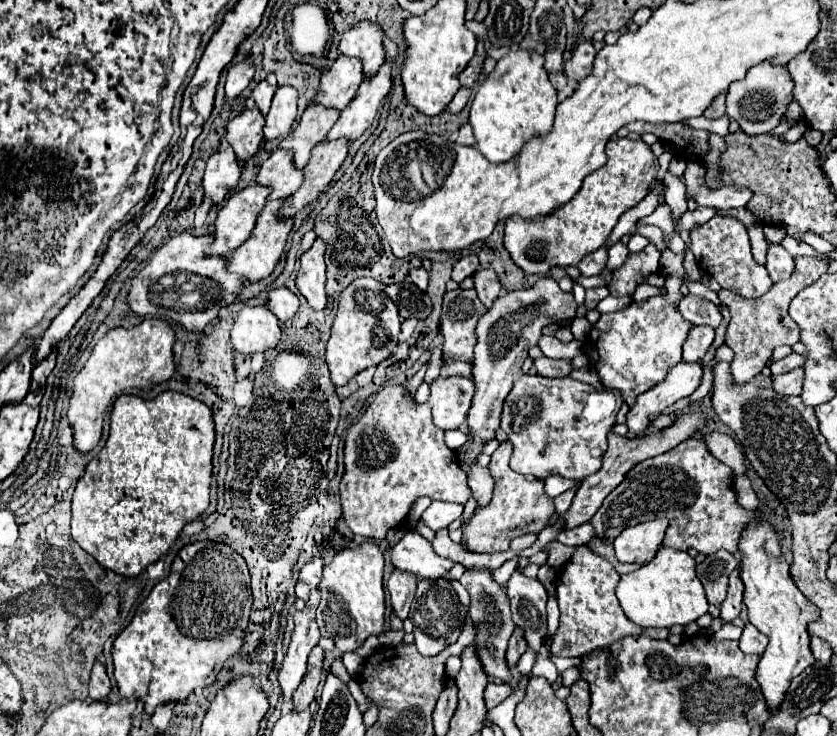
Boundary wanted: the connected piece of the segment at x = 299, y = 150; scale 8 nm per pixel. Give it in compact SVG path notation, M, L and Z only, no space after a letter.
M309 104L303 112L297 128L279 142L279 148L293 152L293 166L303 168L311 156L311 148L319 144L333 128L339 114L321 104Z

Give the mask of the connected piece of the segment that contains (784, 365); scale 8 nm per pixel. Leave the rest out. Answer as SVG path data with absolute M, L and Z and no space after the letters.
M791 352L789 356L785 356L785 358L769 364L771 374L785 374L785 372L789 372L793 368L799 368L799 366L803 366L803 356L797 354L797 352Z

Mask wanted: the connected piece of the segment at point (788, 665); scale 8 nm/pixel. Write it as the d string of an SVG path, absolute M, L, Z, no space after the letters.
M753 520L745 528L739 542L739 560L745 584L745 606L749 622L769 638L767 650L759 660L755 678L759 680L767 710L773 714L779 710L779 704L783 702L791 680L815 662L809 648L811 636L807 632L807 626L819 620L819 608L811 604L799 592L799 588L795 588L795 582L789 576L789 564L781 556L777 534L769 522Z

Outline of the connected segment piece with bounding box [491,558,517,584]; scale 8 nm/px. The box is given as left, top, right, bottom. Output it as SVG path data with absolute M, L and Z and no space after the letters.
M513 558L513 560L507 560L503 566L499 566L499 568L495 568L495 570L491 570L493 574L493 580L497 582L497 584L505 584L507 580L509 580L509 576L515 572L515 568L517 568L517 558Z

